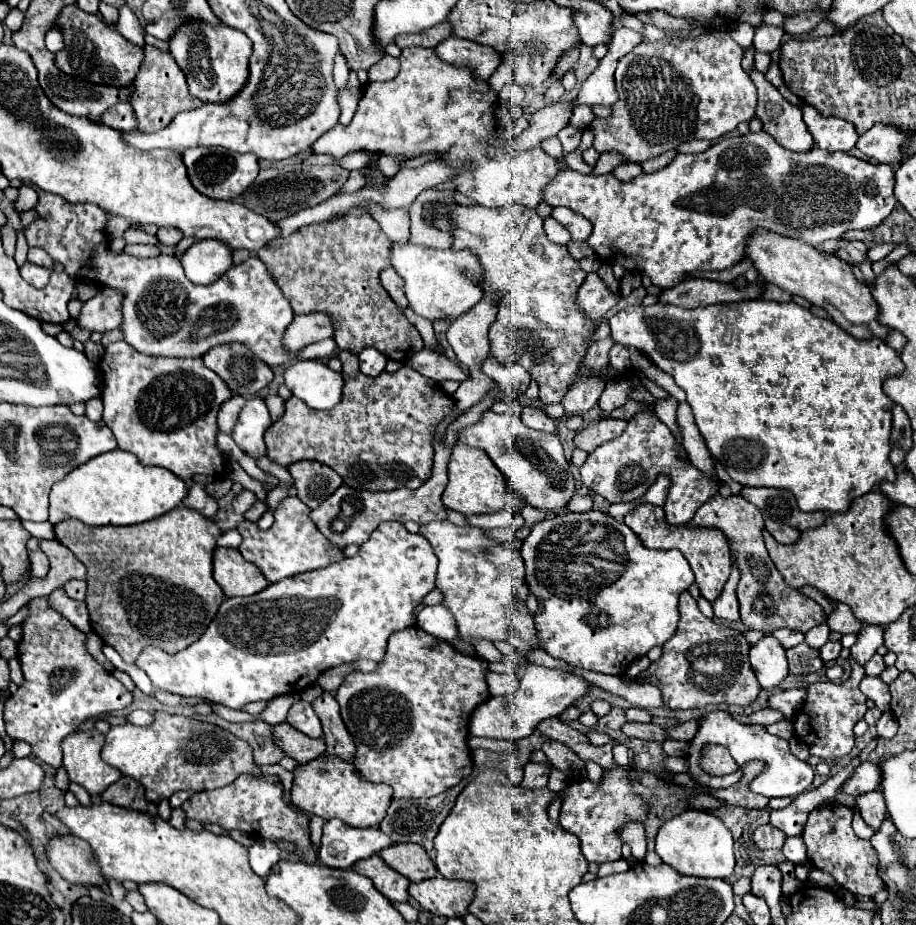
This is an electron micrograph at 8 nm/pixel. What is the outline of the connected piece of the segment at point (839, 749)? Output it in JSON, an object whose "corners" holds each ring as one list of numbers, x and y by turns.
{"corners":[[852,657,849,660,852,666,852,677,844,683,830,683,830,681,812,683,808,687,808,697,806,697,802,709,794,717,794,727,796,727,798,739,802,739,810,747,810,753,820,759,840,759,840,757,848,755,854,747,852,727,868,711,866,697,858,689,860,679,864,677,864,669]]}

